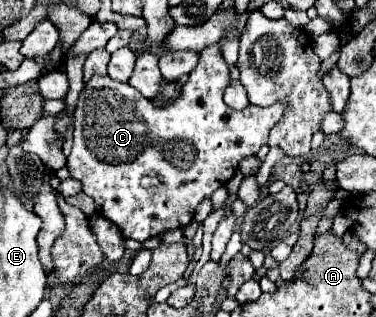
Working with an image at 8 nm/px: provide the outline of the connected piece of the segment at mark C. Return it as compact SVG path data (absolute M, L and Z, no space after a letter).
M210 44L206 46L202 52L200 52L200 58L198 58L198 64L196 68L190 72L190 78L188 82L182 86L182 94L168 106L156 106L152 104L150 100L146 100L144 96L138 96L140 92L134 92L134 88L130 84L124 84L124 82L116 82L112 80L110 76L92 76L90 82L86 82L82 94L80 94L80 100L78 100L78 106L76 106L76 122L74 122L74 146L72 146L72 152L68 156L68 172L72 178L80 180L82 182L82 192L92 196L94 202L96 202L96 212L104 218L108 218L110 222L114 222L120 232L124 234L124 238L132 238L132 240L138 240L138 242L144 242L152 236L160 236L168 230L176 230L176 228L184 228L192 222L194 218L194 212L198 208L198 204L204 200L204 198L210 198L214 190L218 190L220 186L224 186L234 174L236 174L236 168L240 164L240 160L244 156L250 156L250 154L256 154L268 140L268 134L270 130L274 128L274 124L278 124L278 120L282 120L282 112L286 112L286 104L278 102L278 104L272 104L268 108L258 108L258 106L250 106L250 108L244 108L240 112L228 108L222 100L224 96L224 90L226 90L226 84L230 82L230 68L226 64L226 60L222 58L222 50L220 50L220 44Z

